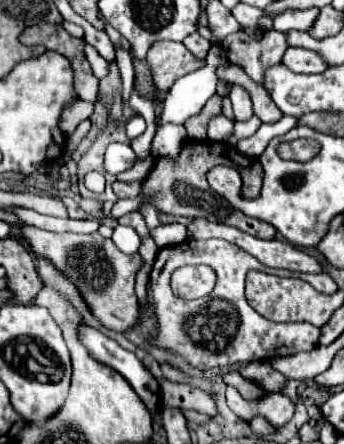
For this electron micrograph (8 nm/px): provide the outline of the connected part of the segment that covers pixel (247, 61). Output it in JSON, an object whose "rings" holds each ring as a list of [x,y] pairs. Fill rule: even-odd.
{"rings":[[[238,31],[224,39],[224,49],[230,63],[242,65],[248,77],[262,85],[266,69],[276,67],[282,61],[282,53],[288,49],[288,45],[284,33],[266,31],[262,39],[252,39],[244,31]]]}

